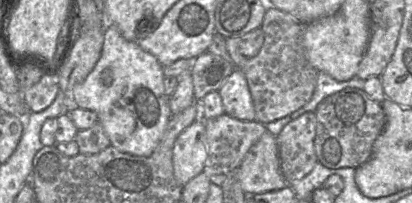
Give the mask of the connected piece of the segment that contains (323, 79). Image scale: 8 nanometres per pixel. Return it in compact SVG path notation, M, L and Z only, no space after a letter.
M319 72L316 82L316 87L311 99L301 108L290 114L290 121L297 119L306 112L315 112L319 103L326 97L344 90L346 88L363 89L365 80L354 77L348 81L337 81L327 73Z

